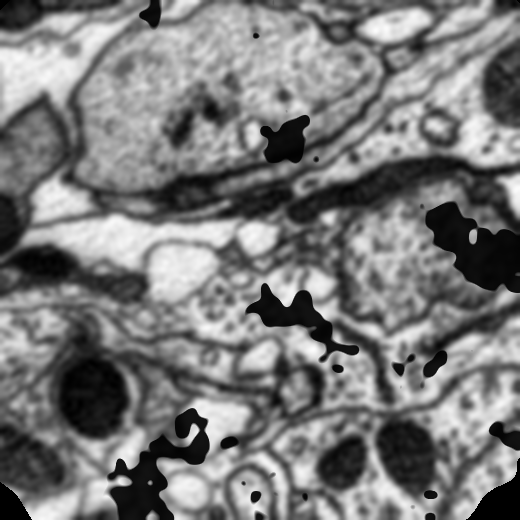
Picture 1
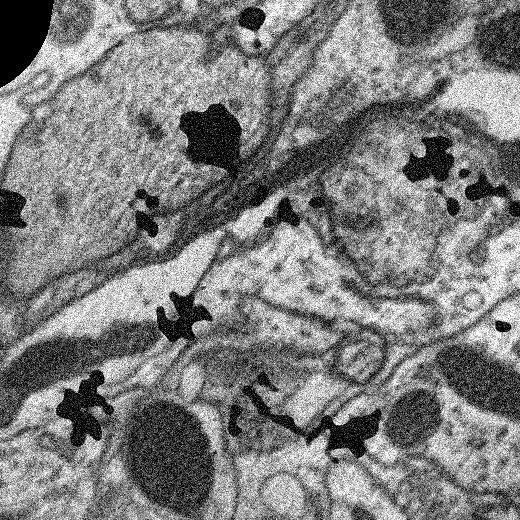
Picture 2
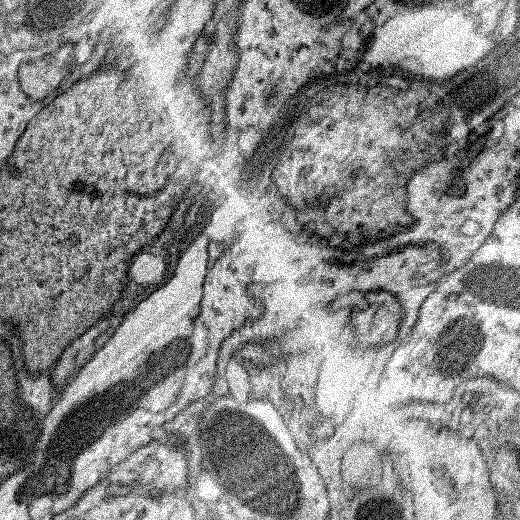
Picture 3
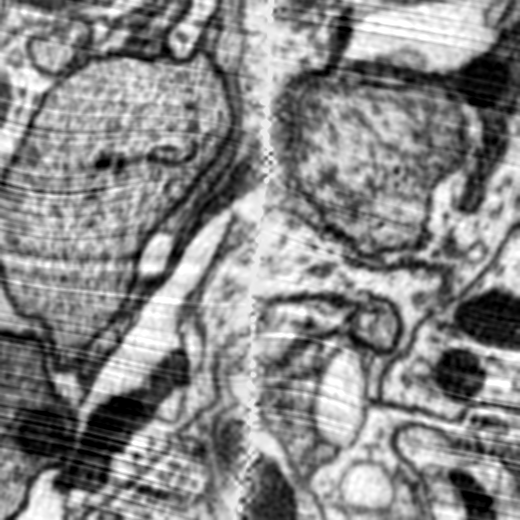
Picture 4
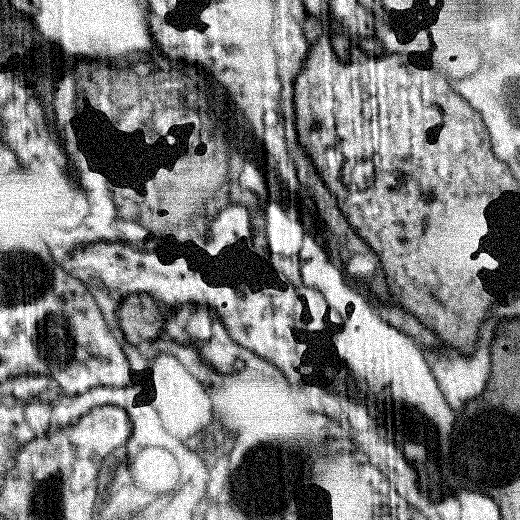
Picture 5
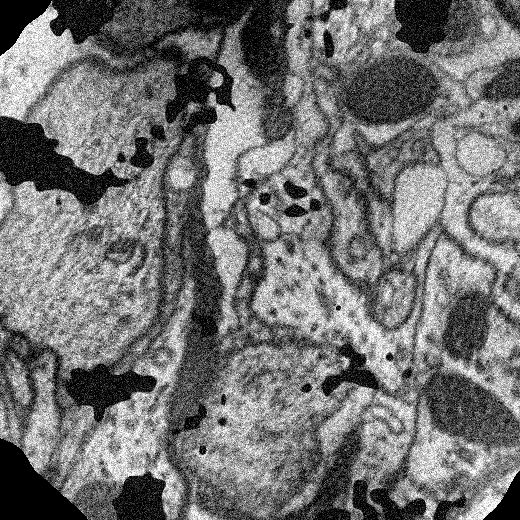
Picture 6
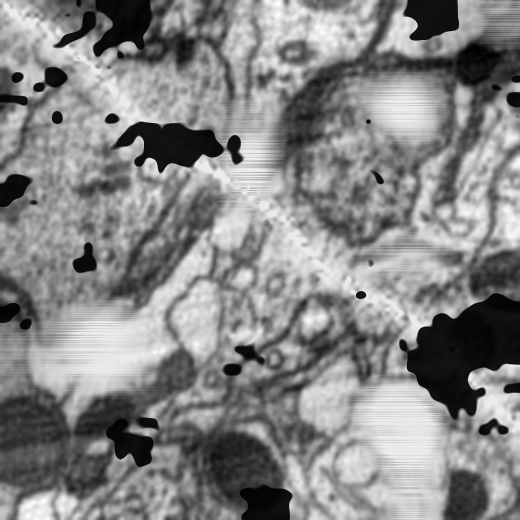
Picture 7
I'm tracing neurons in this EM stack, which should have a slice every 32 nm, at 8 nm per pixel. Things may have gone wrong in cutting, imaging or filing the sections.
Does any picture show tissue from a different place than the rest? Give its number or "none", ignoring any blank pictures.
none

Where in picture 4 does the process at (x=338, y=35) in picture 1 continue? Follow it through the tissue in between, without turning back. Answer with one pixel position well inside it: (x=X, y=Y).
(x=150, y=50)

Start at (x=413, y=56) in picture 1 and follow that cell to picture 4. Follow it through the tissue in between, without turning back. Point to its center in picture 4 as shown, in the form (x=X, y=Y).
(x=209, y=37)

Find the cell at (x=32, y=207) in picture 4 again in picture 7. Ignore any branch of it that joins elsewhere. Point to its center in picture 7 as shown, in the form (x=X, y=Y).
(x=63, y=218)

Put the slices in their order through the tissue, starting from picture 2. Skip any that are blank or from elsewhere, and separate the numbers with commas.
2, 3, 4, 6, 5, 7, 1

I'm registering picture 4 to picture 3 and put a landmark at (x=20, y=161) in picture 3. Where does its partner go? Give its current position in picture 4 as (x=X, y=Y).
(x=38, y=143)

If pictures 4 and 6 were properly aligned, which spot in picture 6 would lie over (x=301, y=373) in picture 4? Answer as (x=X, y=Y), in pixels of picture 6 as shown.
(x=377, y=203)

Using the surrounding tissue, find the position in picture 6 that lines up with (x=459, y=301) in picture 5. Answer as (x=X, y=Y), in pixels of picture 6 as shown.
(x=137, y=101)

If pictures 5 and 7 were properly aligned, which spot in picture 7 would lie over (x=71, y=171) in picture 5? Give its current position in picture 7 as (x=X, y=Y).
(x=454, y=176)

